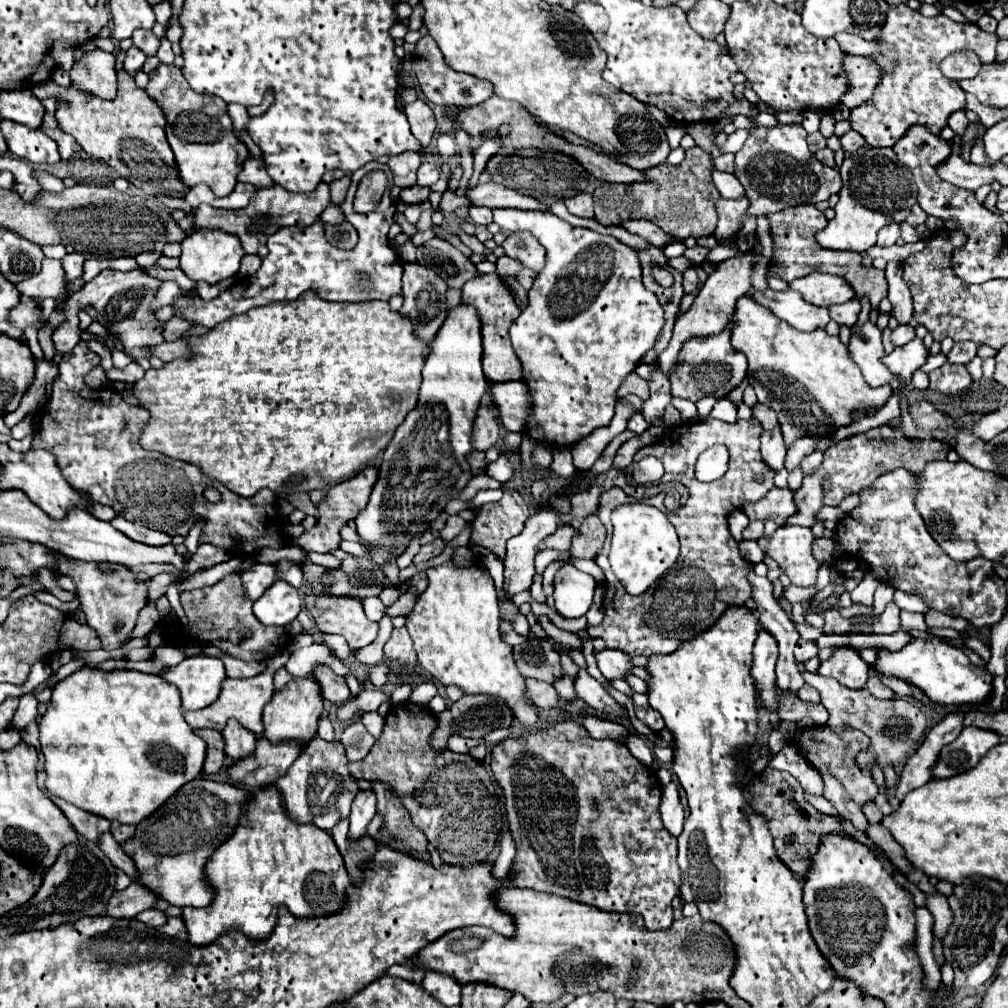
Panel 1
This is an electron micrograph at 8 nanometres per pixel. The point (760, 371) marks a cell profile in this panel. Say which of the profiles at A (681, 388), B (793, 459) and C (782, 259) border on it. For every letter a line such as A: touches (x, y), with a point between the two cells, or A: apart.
A: touches (737, 351)
B: touches (801, 437)
C: apart

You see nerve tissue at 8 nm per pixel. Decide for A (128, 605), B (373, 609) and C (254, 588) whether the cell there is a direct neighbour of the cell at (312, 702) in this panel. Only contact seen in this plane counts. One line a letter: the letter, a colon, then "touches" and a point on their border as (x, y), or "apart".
A: apart
B: apart
C: apart

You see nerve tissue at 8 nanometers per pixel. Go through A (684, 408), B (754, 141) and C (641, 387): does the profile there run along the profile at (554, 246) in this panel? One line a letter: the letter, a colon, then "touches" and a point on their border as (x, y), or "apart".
A: apart
B: apart
C: touches (621, 384)

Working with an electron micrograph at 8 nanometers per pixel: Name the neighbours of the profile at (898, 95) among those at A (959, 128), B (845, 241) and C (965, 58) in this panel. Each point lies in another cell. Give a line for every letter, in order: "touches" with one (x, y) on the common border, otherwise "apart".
A: touches (952, 113)
B: touches (882, 147)
C: touches (952, 53)

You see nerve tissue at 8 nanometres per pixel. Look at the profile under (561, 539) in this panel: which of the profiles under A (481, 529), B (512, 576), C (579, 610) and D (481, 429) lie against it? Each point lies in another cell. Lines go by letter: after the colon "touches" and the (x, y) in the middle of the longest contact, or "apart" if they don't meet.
A: apart
B: touches (547, 536)
C: apart
D: apart

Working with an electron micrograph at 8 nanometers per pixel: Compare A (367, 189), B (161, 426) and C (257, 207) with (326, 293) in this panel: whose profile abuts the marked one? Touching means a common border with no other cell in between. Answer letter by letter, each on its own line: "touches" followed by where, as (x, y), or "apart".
A: touches (357, 186)
B: touches (296, 299)
C: touches (290, 226)

